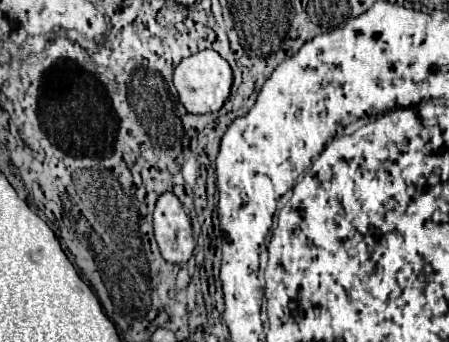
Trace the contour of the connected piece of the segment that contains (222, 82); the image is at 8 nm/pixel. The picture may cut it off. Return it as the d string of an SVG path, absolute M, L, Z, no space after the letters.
M198 51L196 55L190 55L180 61L180 65L174 71L174 85L178 89L182 105L190 113L214 113L220 111L224 101L230 95L232 87L232 69L226 59L222 59L216 51Z

